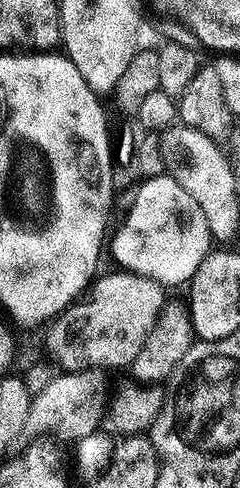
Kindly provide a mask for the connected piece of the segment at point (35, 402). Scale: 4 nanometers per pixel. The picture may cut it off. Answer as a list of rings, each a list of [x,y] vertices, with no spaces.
[[[85,369],[79,373],[62,371],[51,376],[44,388],[30,398],[25,432],[30,432],[29,436],[34,439],[43,435],[54,435],[50,433],[59,433],[60,436],[67,437],[70,443],[77,443],[81,437],[95,432],[101,426],[98,424],[104,421],[102,388],[105,387],[106,381],[102,377],[105,376],[96,369]]]

